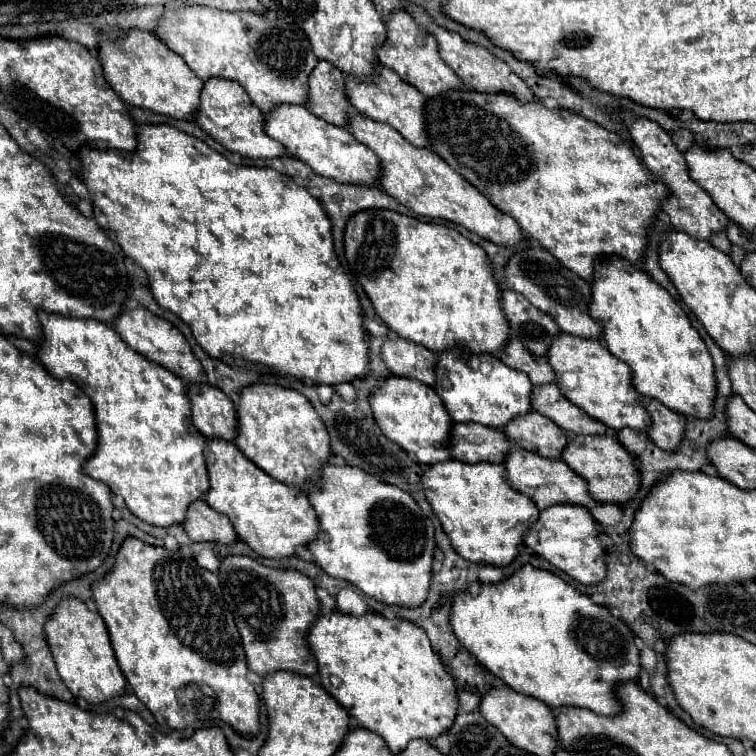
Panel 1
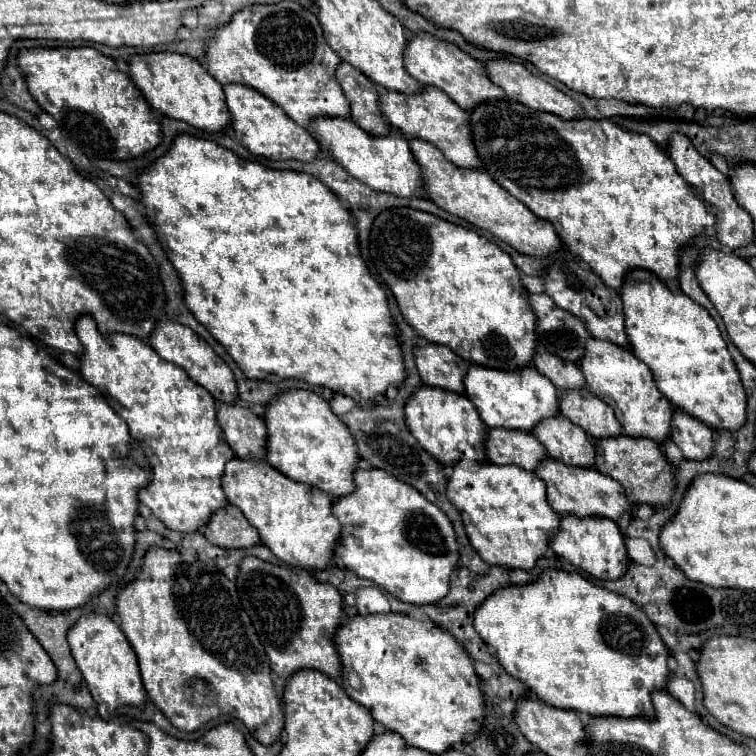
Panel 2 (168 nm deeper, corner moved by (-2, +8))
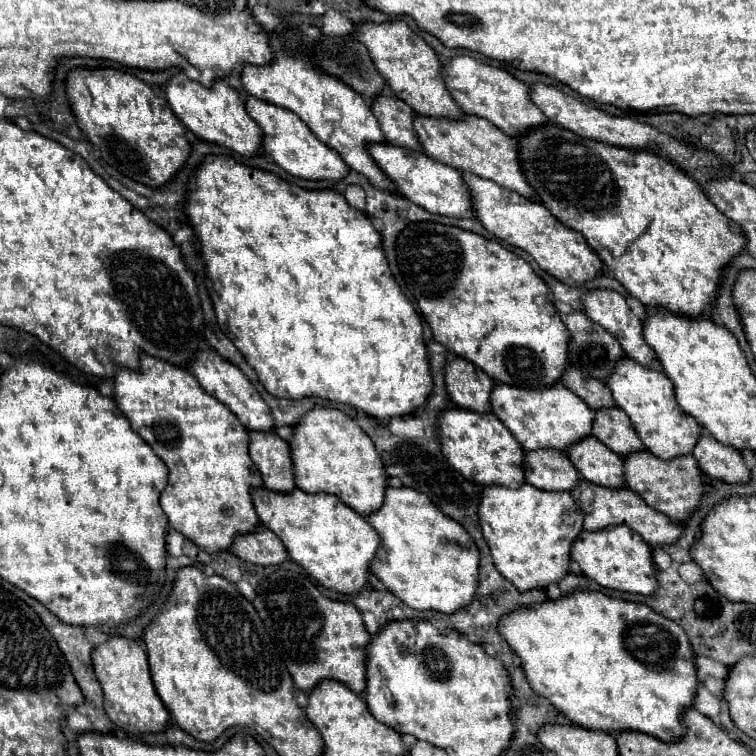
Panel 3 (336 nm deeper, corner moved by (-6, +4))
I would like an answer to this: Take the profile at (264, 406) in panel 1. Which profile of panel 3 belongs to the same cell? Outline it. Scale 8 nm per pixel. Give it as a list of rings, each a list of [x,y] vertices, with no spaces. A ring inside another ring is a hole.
[[[314,406],[292,426],[292,440],[288,446],[296,488],[310,494],[334,494],[362,516],[374,512],[384,500],[388,474],[380,464],[380,456],[368,434],[342,410]]]

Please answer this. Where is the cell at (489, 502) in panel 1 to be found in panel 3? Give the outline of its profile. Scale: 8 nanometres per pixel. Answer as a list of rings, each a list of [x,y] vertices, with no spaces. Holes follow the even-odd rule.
[[[530,484],[518,488],[482,486],[478,518],[496,570],[520,590],[544,588],[548,582],[558,582],[568,572],[570,546],[582,530],[582,522],[572,526],[564,522],[574,508],[576,502],[568,492],[548,492]]]

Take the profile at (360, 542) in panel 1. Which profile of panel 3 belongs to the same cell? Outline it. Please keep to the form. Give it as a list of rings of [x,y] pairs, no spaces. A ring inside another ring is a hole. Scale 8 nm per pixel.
[[[388,486],[384,492],[382,506],[376,512],[370,512],[366,516],[366,522],[380,536],[380,548],[374,560],[370,562],[370,572],[406,606],[414,610],[436,610],[452,614],[458,608],[464,608],[468,600],[472,600],[478,584],[478,560],[480,560],[478,548],[474,540],[468,536],[468,532],[456,520],[442,514],[426,494],[416,492],[414,488],[408,486],[402,488]]]

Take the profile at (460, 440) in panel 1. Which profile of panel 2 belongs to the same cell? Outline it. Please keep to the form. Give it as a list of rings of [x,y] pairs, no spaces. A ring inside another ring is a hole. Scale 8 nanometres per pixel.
[[[490,428],[486,450],[492,464],[514,464],[528,472],[534,472],[546,458],[546,448],[532,434],[520,430]]]

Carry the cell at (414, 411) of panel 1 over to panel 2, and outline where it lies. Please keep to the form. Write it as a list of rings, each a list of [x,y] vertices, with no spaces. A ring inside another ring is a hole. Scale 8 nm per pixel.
[[[420,386],[416,394],[408,400],[404,414],[406,414],[406,424],[412,436],[440,464],[452,466],[460,460],[472,460],[476,464],[488,462],[488,456],[484,456],[484,432],[488,428],[480,420],[476,406],[466,396],[450,392],[450,390],[442,390],[442,388]]]

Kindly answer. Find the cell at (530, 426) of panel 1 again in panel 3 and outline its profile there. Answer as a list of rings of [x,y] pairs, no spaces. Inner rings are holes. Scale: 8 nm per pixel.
[[[586,436],[578,444],[572,444],[566,454],[580,476],[584,476],[588,482],[610,488],[624,486],[622,456],[606,448],[598,438]]]

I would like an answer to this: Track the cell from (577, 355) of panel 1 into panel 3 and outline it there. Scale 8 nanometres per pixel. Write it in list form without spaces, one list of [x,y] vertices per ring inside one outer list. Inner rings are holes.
[[[624,356],[614,364],[612,374],[606,378],[606,386],[610,388],[616,406],[628,414],[646,450],[650,450],[654,456],[660,456],[664,460],[672,456],[686,456],[692,452],[702,428],[692,416],[688,416],[676,404],[674,384],[668,380],[668,376],[662,370],[652,366],[642,366],[636,360]]]

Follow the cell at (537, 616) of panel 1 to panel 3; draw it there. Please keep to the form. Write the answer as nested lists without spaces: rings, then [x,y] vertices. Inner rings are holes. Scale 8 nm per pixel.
[[[578,588],[558,600],[522,606],[504,614],[498,632],[520,658],[532,690],[548,698],[570,722],[604,732],[638,730],[664,742],[678,740],[684,734],[682,710],[692,706],[698,684],[694,652],[682,628],[652,608]]]

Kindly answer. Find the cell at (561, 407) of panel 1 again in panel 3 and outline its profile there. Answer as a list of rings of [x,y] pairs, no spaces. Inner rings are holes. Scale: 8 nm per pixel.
[[[618,406],[594,410],[592,436],[602,440],[612,452],[620,456],[644,450],[644,444],[636,436],[636,430],[632,428],[628,416]]]

